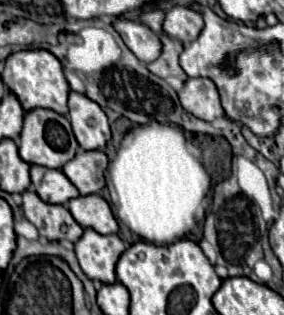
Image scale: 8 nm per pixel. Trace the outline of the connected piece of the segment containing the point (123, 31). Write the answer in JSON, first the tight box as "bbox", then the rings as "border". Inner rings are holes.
{"bbox":[114,19,162,63],"border":[[[114,19],[114,27],[120,33],[120,37],[126,43],[126,47],[142,63],[152,63],[152,61],[156,61],[160,57],[160,53],[162,53],[162,41],[144,23],[128,21],[128,19]]]}

